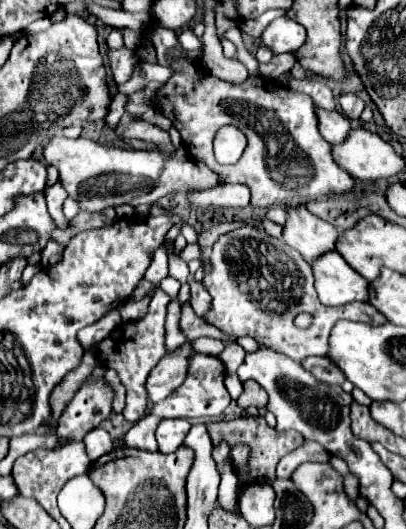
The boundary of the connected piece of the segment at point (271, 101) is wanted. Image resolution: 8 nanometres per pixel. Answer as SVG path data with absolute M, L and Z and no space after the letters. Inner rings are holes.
M150 24L148 30L144 32L144 36L154 44L156 52L158 52L158 60L162 66L170 66L176 70L176 74L162 86L162 90L158 92L158 98L166 98L166 106L160 108L162 114L166 114L174 128L180 132L182 142L186 146L186 150L194 156L200 156L202 160L206 160L206 164L210 168L216 168L216 174L220 174L222 182L228 184L248 184L252 190L252 206L256 208L268 208L268 206L278 206L278 204L292 204L294 200L304 202L306 198L320 198L326 194L342 194L348 192L354 186L354 178L344 172L330 154L330 144L320 136L318 128L316 128L316 114L314 114L314 102L308 94L290 90L288 86L284 86L282 82L274 80L274 78L264 78L264 76L248 76L248 80L240 82L240 84L230 84L224 80L218 80L214 76L210 76L208 72L204 72L204 68L198 62L190 62L190 60L178 60L178 62L168 62L166 60L166 52L178 44L178 36L174 30L164 30L164 26L156 26ZM222 126L236 126L240 132L244 132L244 136L248 138L248 146L240 158L240 164L218 164L214 158L214 136Z

